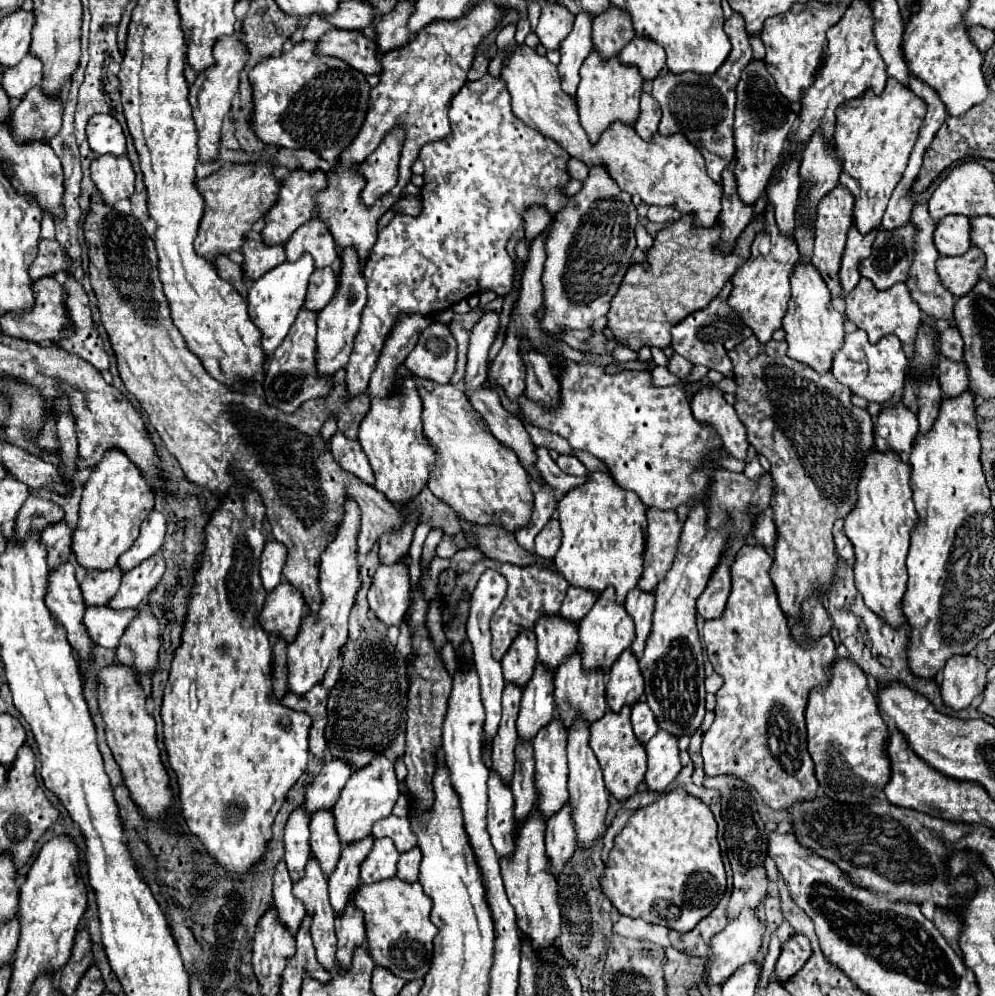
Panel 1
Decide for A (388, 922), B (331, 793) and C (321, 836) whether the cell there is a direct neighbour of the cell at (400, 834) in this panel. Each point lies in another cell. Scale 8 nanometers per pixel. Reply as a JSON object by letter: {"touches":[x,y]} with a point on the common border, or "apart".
{"A":{"touches":[409,850]},"B":"apart","C":"apart"}

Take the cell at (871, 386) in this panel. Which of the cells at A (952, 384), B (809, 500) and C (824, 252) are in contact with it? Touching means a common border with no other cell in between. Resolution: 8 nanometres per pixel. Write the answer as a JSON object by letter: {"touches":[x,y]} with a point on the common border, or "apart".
{"A":"apart","B":{"touches":[840,383]},"C":"apart"}

